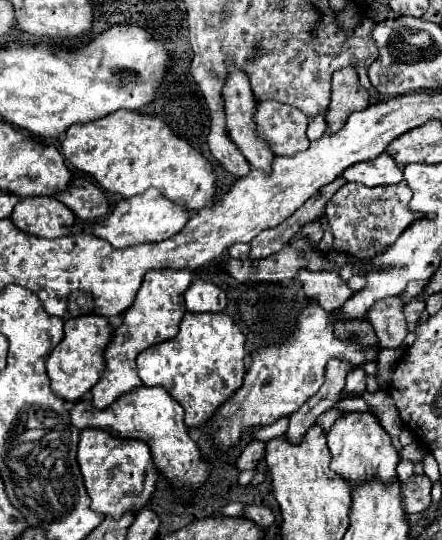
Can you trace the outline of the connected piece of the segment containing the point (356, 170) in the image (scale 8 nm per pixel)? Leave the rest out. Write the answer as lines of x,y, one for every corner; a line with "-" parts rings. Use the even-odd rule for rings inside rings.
382,153
382,157
376,157
374,161
352,165
342,173
342,177
346,181
356,181
366,187
394,185
402,181
402,167
398,167
388,153

